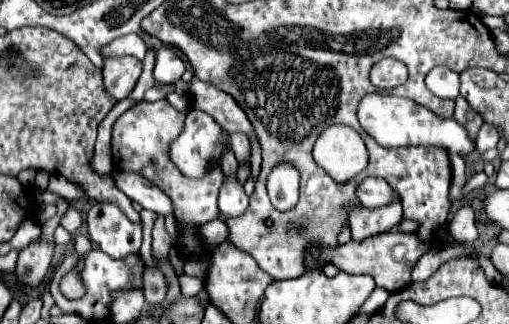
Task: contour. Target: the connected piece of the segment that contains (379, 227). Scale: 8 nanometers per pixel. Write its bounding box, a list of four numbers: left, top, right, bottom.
[348,196,402,240]

